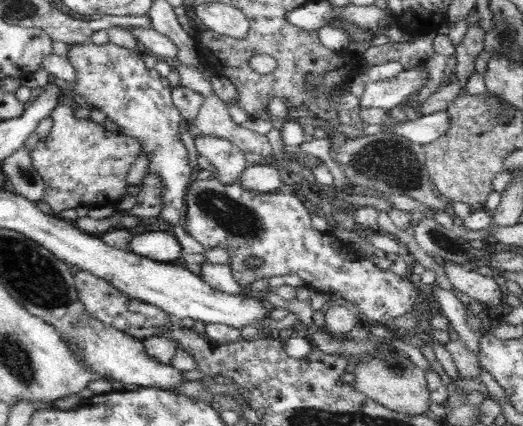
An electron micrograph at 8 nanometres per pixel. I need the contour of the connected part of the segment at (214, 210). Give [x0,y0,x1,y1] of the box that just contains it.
[184,176,425,327]

